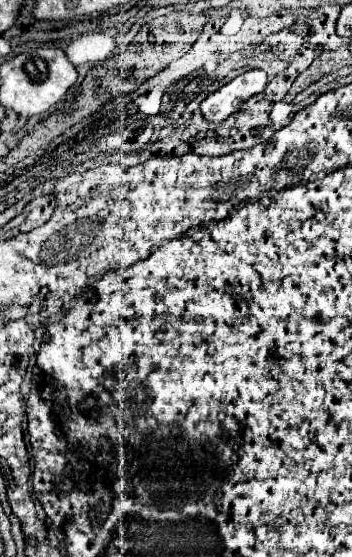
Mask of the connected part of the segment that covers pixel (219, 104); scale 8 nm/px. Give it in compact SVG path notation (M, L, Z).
M262 69L246 71L236 79L232 79L230 83L226 83L224 87L220 87L218 91L210 93L202 101L200 105L202 117L212 123L222 123L232 113L236 113L242 107L242 103L248 101L252 95L262 93L266 85L268 85L268 79Z

